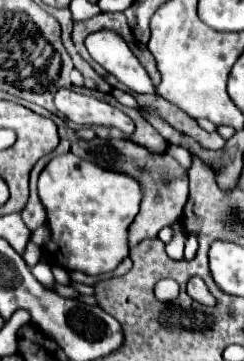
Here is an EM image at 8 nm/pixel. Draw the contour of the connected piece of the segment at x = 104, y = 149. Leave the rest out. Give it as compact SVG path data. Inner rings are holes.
M49 113L47 117L53 119L55 125L59 127L59 137L69 139L71 151L75 155L79 155L91 163L97 163L103 169L115 169L115 171L131 173L143 185L145 197L143 197L139 215L135 217L135 221L129 227L129 243L139 243L143 239L157 237L159 229L163 229L165 225L173 225L181 217L183 205L187 203L187 195L189 195L189 179L187 172L174 158L169 157L170 155L151 154L147 149L141 149L139 145L125 141L125 139L99 139L99 137L95 137L91 141L85 141L85 139L77 137L77 133L73 129L69 129L67 123L63 119L59 119L57 115Z

